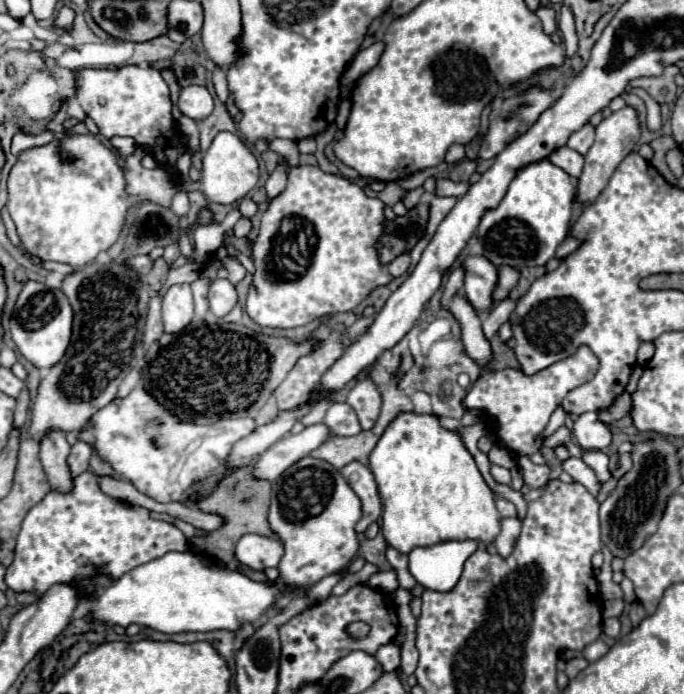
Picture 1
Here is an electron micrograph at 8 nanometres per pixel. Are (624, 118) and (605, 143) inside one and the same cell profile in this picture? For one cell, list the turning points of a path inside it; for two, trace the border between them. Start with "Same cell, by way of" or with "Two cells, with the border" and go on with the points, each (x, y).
Same cell, by way of (615, 132)

